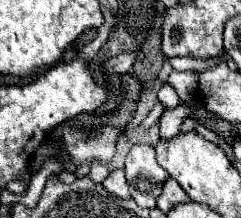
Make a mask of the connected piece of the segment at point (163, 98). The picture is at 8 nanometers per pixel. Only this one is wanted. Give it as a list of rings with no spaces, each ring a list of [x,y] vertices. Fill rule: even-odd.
[[[164,84],[160,90],[158,90],[158,98],[162,102],[162,106],[168,110],[168,108],[176,108],[180,104],[180,98],[176,94],[176,90],[170,86],[170,84]]]

